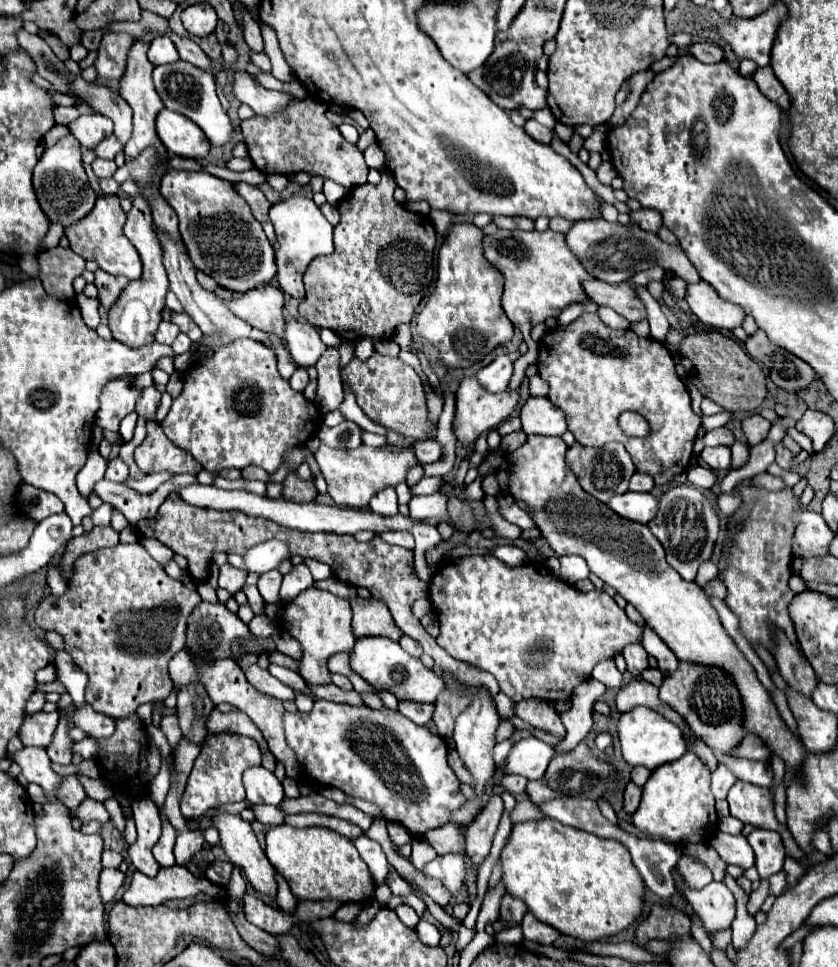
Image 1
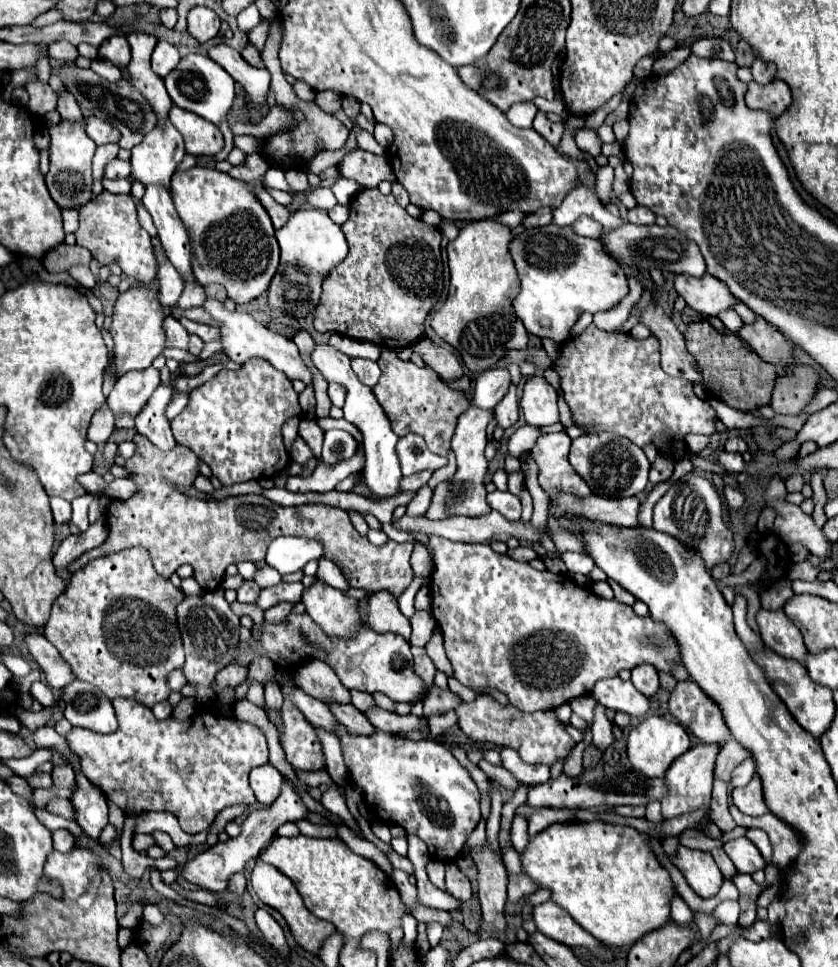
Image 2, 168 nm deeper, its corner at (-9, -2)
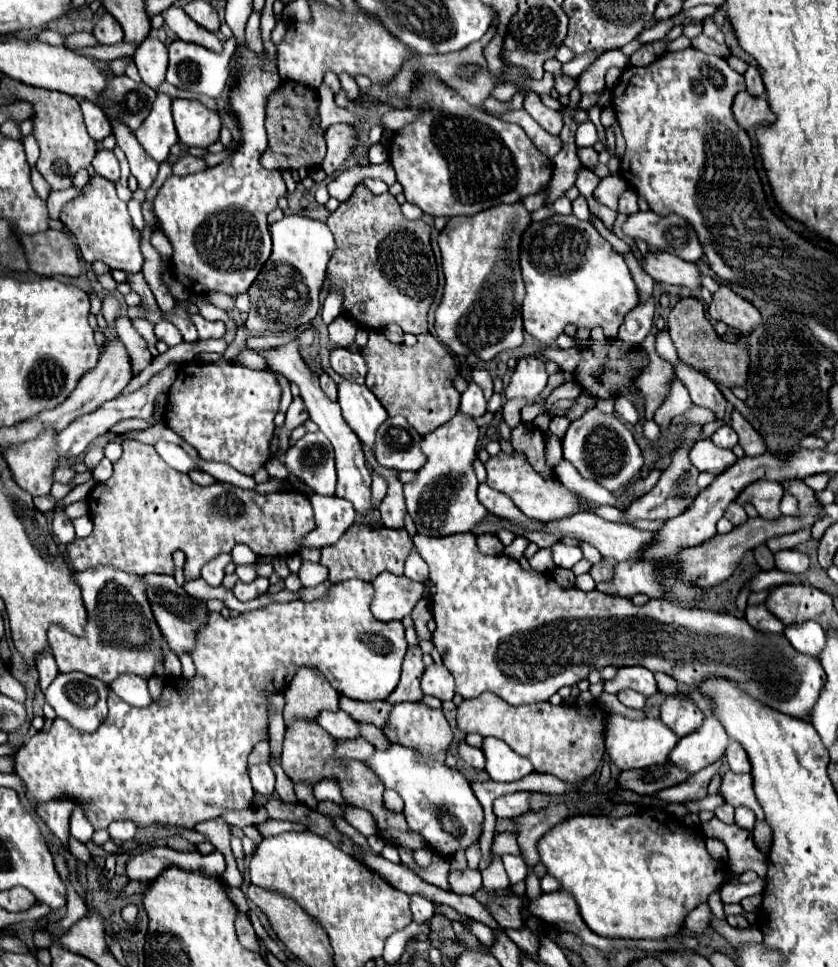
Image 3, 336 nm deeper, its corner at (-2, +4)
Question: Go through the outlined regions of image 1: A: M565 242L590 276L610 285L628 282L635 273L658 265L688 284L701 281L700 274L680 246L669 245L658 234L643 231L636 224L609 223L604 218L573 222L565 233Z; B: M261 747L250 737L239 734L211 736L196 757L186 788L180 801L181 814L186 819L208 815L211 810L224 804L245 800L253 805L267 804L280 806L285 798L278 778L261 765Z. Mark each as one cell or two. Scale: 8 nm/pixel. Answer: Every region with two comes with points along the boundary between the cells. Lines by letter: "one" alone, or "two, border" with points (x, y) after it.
A: one
B: two, border (260, 764), (248, 767), (242, 774), (246, 799)

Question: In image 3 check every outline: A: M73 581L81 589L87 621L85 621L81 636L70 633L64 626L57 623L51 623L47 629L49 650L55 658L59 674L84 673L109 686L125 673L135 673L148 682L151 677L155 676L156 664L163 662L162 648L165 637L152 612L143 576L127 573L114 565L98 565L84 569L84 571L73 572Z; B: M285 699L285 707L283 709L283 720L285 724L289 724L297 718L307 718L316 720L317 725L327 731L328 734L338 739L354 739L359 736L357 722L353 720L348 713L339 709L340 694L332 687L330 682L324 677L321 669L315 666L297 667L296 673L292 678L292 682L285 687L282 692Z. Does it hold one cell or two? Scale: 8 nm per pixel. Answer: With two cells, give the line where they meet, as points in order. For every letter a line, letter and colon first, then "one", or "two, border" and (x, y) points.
A: one
B: two, border (338, 708), (322, 709), (315, 716), (316, 719)

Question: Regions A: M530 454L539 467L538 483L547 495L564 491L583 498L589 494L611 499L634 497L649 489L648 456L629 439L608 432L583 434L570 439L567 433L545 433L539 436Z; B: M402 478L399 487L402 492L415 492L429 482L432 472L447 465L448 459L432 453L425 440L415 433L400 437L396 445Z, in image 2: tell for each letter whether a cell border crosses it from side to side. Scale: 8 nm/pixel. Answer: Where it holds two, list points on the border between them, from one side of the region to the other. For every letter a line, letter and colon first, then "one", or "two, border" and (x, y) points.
A: two, border (572, 440), (567, 453), (568, 463), (590, 488), (592, 493)
B: two, border (431, 472), (426, 469), (402, 476)

